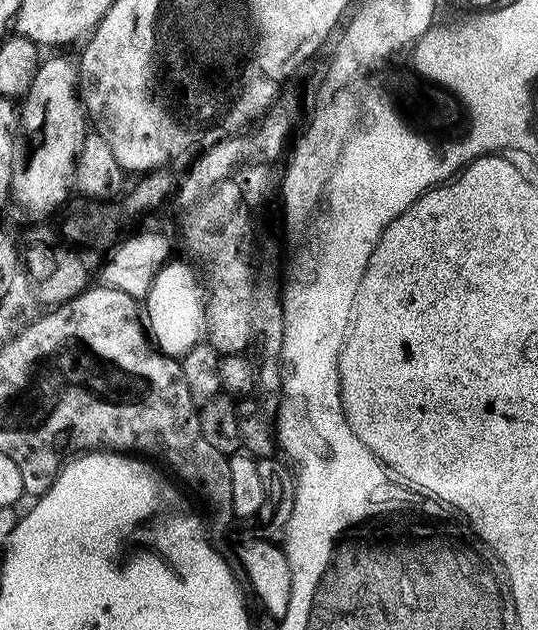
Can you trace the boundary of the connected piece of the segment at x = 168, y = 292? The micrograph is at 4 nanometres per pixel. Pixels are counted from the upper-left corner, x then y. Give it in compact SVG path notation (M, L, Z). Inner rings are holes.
M167 262L159 269L150 291L145 295L144 305L149 320L150 317L152 319L152 331L159 346L166 354L183 357L201 341L205 331L207 334L208 295L202 292L202 283L188 264L174 262Z

